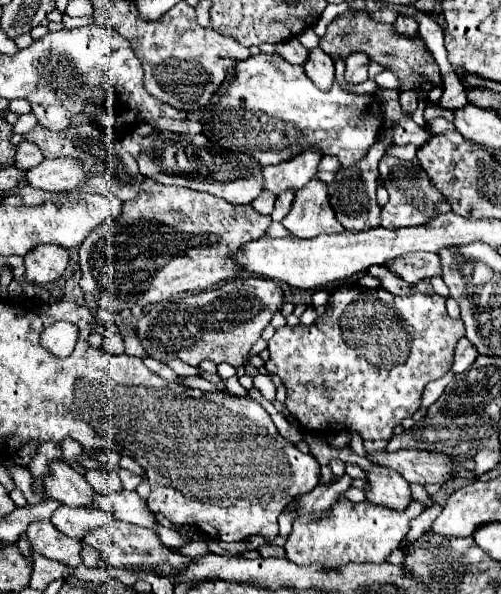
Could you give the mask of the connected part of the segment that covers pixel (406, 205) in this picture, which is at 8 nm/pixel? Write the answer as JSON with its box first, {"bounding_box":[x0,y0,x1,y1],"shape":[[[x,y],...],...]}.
{"bounding_box":[378,155,444,229],"shape":[[[384,155],[378,169],[380,169],[380,175],[386,179],[386,189],[390,193],[390,201],[382,207],[382,213],[380,213],[380,227],[386,227],[386,229],[414,227],[414,225],[422,225],[424,221],[430,221],[432,217],[438,215],[438,211],[434,207],[444,197],[440,195],[440,191],[436,191],[432,187],[430,177],[426,175],[424,169],[420,169],[418,165],[414,167],[414,165],[410,165],[410,161],[402,161],[392,155]]]}

